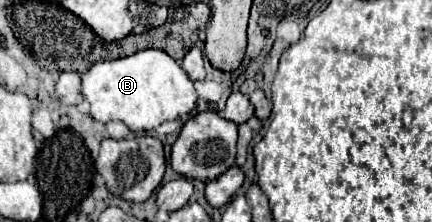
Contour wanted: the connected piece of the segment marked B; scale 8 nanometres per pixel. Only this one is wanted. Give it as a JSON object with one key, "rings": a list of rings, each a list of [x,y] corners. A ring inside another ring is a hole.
{"rings":[[[143,49],[129,57],[95,63],[81,75],[81,93],[83,101],[79,105],[84,107],[63,105],[53,88],[53,115],[56,110],[56,115],[66,115],[69,120],[82,120],[79,117],[88,115],[101,123],[123,121],[135,133],[157,129],[165,121],[173,121],[181,115],[191,113],[197,101],[193,81],[177,65],[175,59],[171,59],[165,51],[159,49]],[[59,107],[61,113],[57,113]]]}

